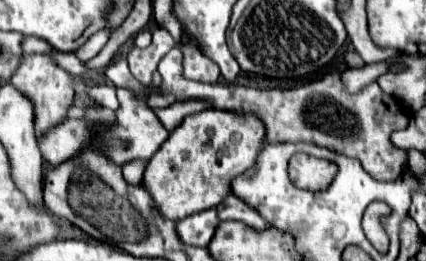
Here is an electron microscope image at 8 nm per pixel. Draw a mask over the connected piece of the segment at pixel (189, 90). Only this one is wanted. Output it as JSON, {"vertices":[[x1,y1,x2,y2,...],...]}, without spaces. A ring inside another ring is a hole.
{"vertices":[[172,36,176,38,176,46,164,56,158,65,158,72,161,74,162,86,160,92,156,94,146,94,148,106,150,108,166,108,176,100,206,100,210,102,210,106,216,110,228,110,228,112,238,112,238,114,252,114,256,118,260,118,260,122,264,122,264,130,266,130,266,142,310,142,316,146,324,146,336,154,348,156,348,158,356,158,362,168,374,178,374,180,396,180,408,162,408,150,396,148,390,142,390,134,394,130,402,130,408,126,410,116,406,110,402,110,394,98,384,96,384,92,380,90,378,82,372,82,368,86,364,86,364,90,356,92,356,94,348,94,344,90,342,84,342,76,330,76,328,80,324,80,324,84,316,86,316,92,296,92,296,88,292,90,256,90,256,88,246,88,246,86,236,86,236,84,202,84,202,82,192,82,188,78,184,78,182,72,182,54,180,54,180,46,182,46,182,36]]}

